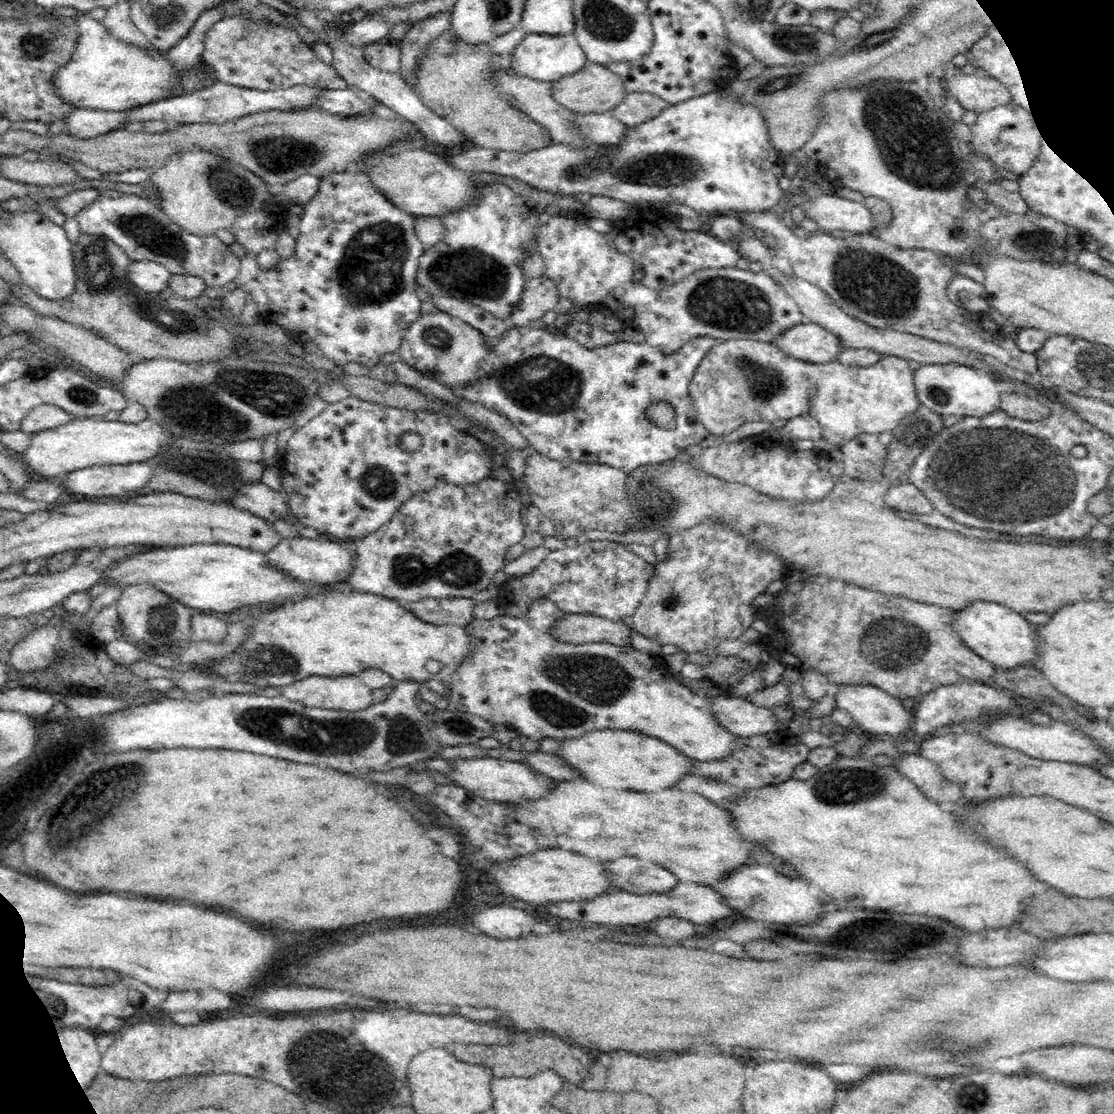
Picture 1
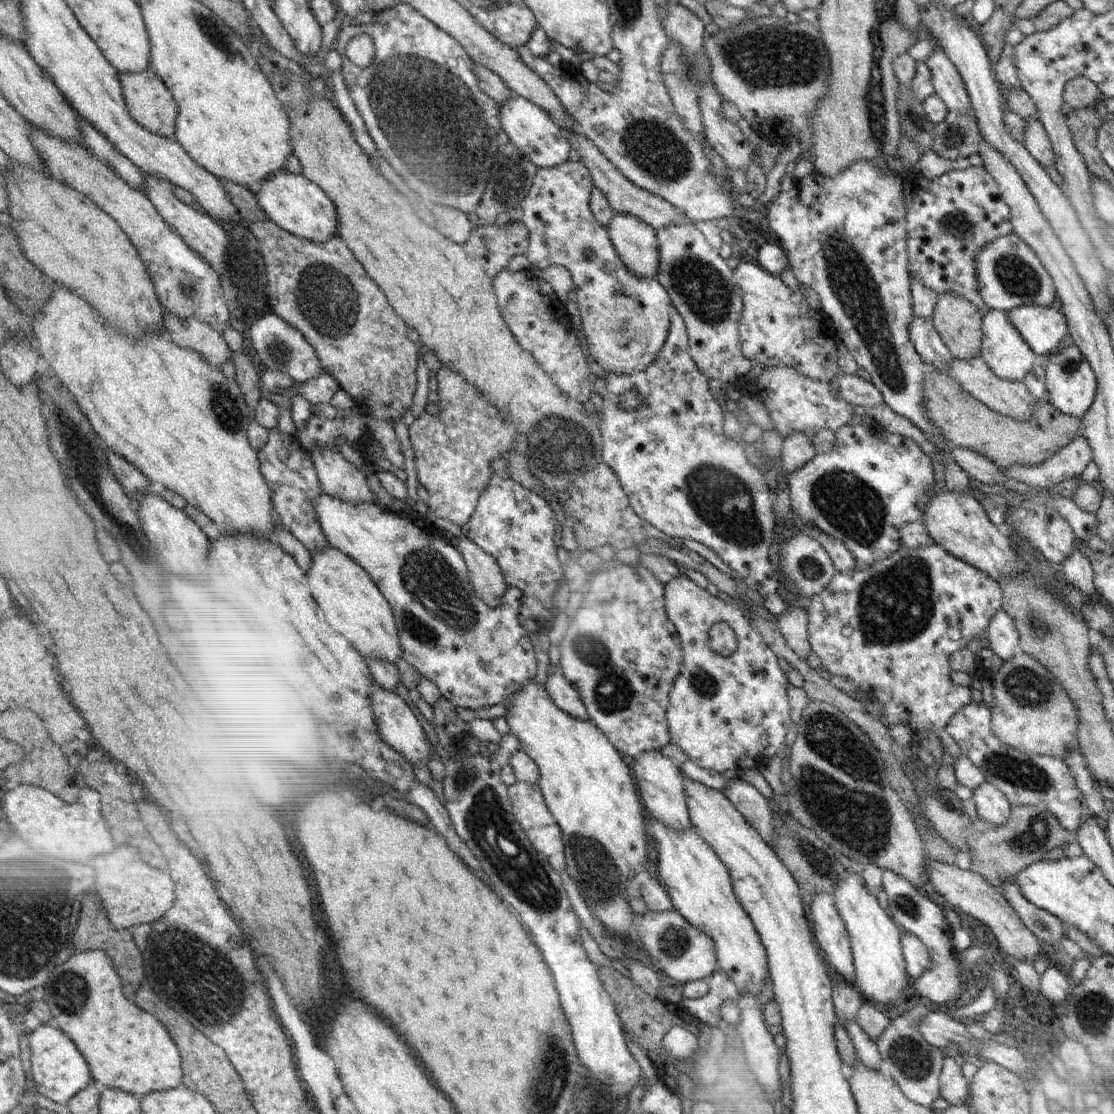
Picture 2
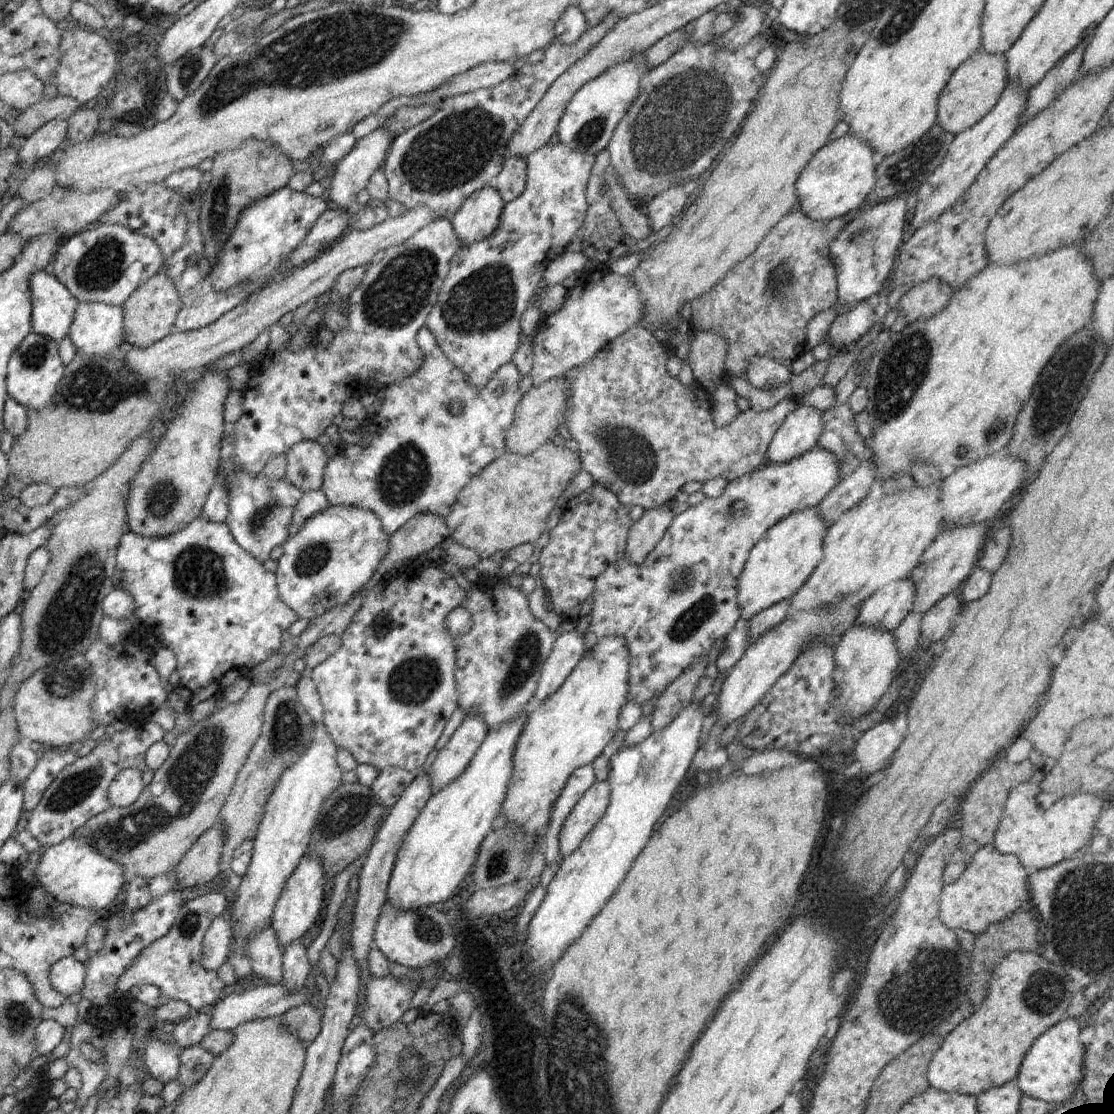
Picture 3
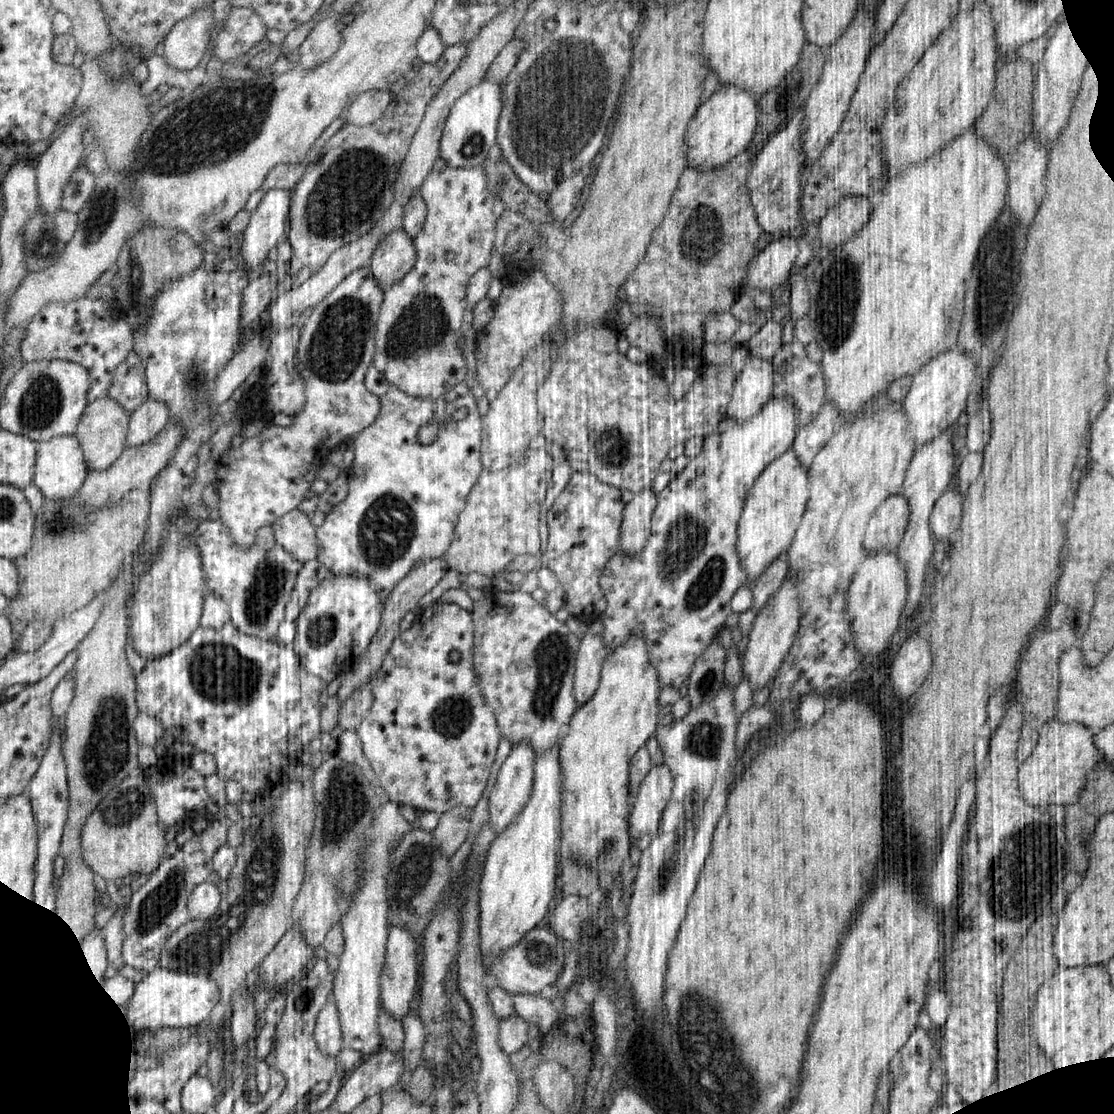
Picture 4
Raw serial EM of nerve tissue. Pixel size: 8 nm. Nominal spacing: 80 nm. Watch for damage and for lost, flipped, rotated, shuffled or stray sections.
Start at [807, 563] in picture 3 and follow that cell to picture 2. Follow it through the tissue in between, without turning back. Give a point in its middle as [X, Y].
[353, 607]

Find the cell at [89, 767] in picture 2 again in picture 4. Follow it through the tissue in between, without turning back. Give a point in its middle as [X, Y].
[1038, 679]

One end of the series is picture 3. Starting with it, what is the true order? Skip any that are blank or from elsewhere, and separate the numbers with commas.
3, 4, 1, 2

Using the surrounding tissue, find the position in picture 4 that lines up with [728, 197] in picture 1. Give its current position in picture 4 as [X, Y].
[236, 322]

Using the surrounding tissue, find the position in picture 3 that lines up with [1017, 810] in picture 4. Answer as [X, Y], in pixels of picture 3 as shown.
[932, 924]

